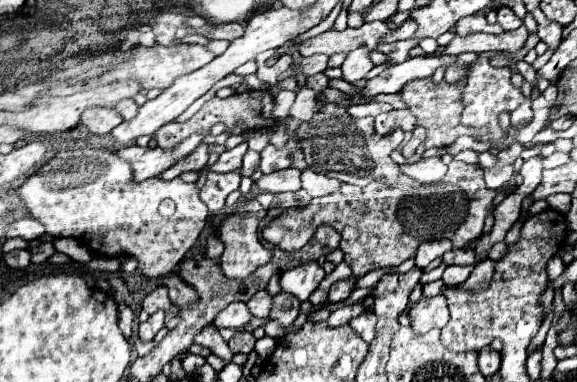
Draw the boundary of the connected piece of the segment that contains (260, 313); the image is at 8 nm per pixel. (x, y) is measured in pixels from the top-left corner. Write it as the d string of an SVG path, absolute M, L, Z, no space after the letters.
M264 289L264 291L258 291L246 305L254 317L268 317L268 313L272 309L272 301L274 301L274 297Z

